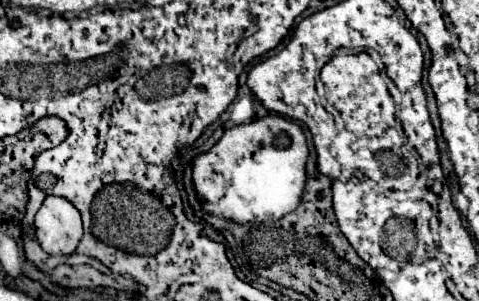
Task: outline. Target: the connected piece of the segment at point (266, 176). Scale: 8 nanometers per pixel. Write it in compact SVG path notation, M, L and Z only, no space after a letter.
M265 116L225 130L209 152L197 154L191 160L193 188L205 212L235 224L281 220L301 200L307 156L303 130L295 122L283 116Z

